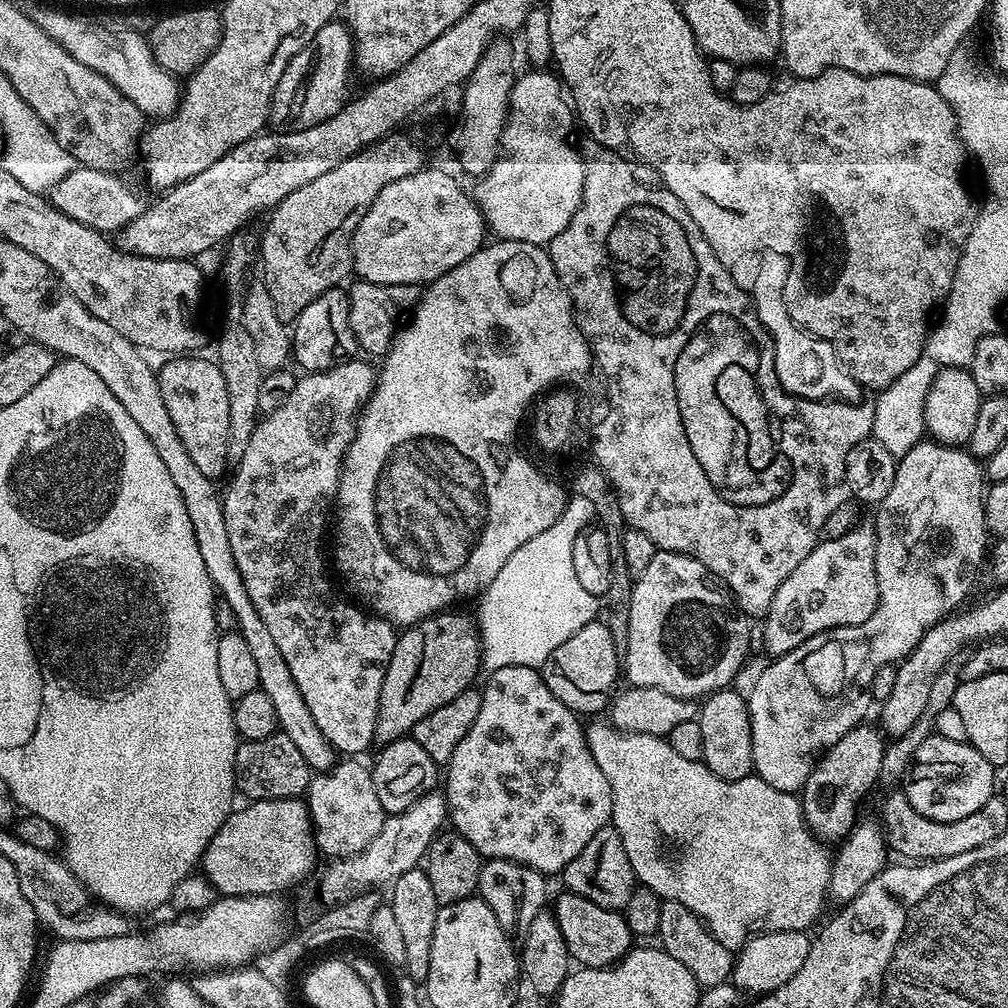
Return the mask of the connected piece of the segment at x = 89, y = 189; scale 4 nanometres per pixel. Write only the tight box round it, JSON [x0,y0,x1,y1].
[50,166,146,234]

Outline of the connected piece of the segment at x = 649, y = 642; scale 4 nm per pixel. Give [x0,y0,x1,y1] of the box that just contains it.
[622,551,752,700]

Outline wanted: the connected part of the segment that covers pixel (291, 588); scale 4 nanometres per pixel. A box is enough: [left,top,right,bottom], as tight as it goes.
[222,358,398,758]

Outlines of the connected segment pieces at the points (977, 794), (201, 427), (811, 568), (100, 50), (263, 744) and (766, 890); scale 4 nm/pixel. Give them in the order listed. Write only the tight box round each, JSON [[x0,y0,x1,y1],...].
[[902,734,998,822],[158,354,230,482],[763,522,878,657],[31,8,181,118],[234,730,314,801],[587,718,834,950]]

